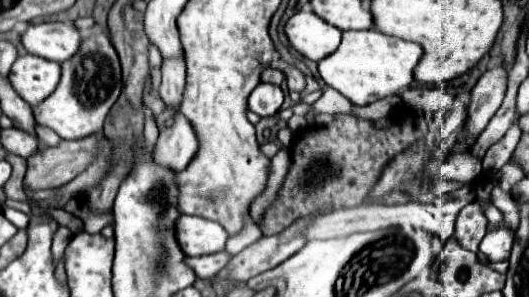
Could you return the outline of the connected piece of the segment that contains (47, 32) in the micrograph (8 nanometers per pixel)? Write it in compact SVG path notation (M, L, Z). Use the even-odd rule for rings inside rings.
M49 21L49 23L31 23L23 35L21 43L31 55L63 63L71 59L81 47L81 33L73 23Z

